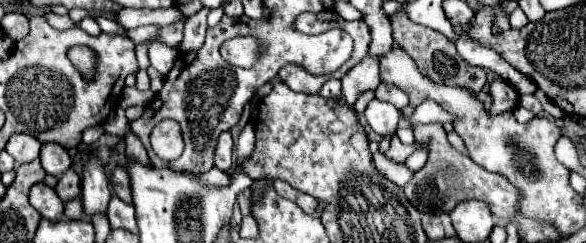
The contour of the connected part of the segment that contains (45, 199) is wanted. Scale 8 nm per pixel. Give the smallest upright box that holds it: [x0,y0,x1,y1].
[29,182,65,220]

